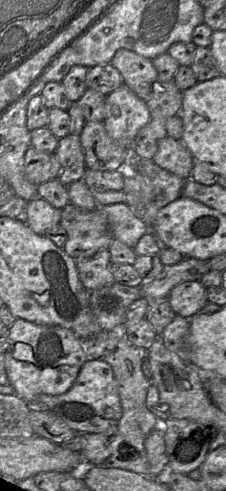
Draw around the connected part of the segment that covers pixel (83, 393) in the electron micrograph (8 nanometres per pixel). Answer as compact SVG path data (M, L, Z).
M88 359L68 391L60 395L41 395L28 404L29 410L49 410L80 434L101 433L117 425L123 415L119 389L112 367L102 360Z

